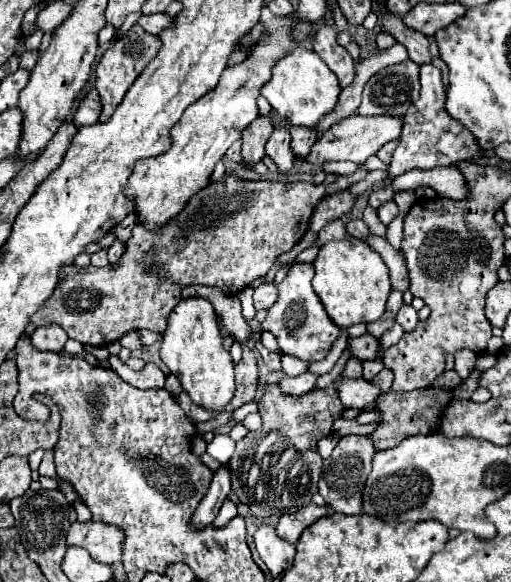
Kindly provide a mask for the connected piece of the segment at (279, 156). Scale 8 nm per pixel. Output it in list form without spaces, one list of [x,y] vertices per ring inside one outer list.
[[[287,128],[273,130],[269,142],[267,142],[267,156],[275,162],[277,172],[289,172],[295,164],[295,154],[289,146],[291,134]]]

